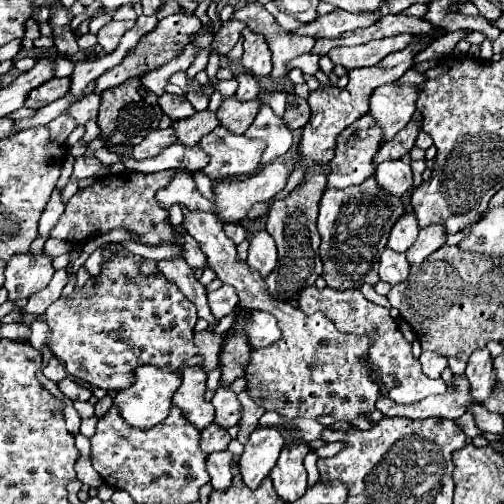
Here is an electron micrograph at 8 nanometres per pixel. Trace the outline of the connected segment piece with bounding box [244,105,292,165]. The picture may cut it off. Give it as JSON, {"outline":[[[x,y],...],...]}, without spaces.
{"outline":[[[270,105],[260,107],[258,117],[244,135],[252,139],[264,139],[268,143],[262,155],[262,165],[274,161],[276,157],[282,157],[292,147],[292,131],[286,127],[282,117],[274,115]]]}

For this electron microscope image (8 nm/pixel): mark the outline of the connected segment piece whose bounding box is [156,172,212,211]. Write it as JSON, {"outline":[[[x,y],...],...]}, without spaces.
{"outline":[[[186,172],[176,173],[172,181],[157,192],[156,199],[162,209],[170,209],[174,203],[184,203],[190,209],[212,211],[212,201],[198,193],[194,179]]]}

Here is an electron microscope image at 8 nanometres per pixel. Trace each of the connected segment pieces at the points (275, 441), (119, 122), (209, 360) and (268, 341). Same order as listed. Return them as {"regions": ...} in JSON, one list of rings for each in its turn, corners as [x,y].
{"regions":[[[[258,427],[250,435],[238,463],[242,479],[250,489],[256,489],[260,481],[270,475],[284,443],[284,435],[276,427]]],[[[142,75],[124,81],[122,85],[104,89],[104,93],[100,93],[102,103],[100,103],[100,113],[98,113],[98,125],[102,129],[100,137],[104,137],[108,143],[140,143],[152,129],[158,129],[158,123],[162,119],[162,109],[158,105],[158,99],[152,91],[148,91],[142,85]]],[[[206,329],[200,333],[194,333],[194,341],[196,341],[196,347],[200,349],[200,355],[204,357],[204,369],[212,371],[220,361],[224,335],[216,335],[214,331]]],[[[266,311],[246,313],[244,333],[252,349],[268,347],[272,345],[272,341],[280,339],[280,329],[276,329],[276,319]]]]}

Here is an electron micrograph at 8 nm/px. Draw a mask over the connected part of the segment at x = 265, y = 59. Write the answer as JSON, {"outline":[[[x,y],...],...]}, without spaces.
{"outline":[[[248,27],[242,31],[244,37],[244,55],[242,55],[242,65],[246,71],[250,71],[254,77],[266,77],[272,71],[272,61],[270,61],[270,49],[268,43],[260,33],[250,31]]]}

